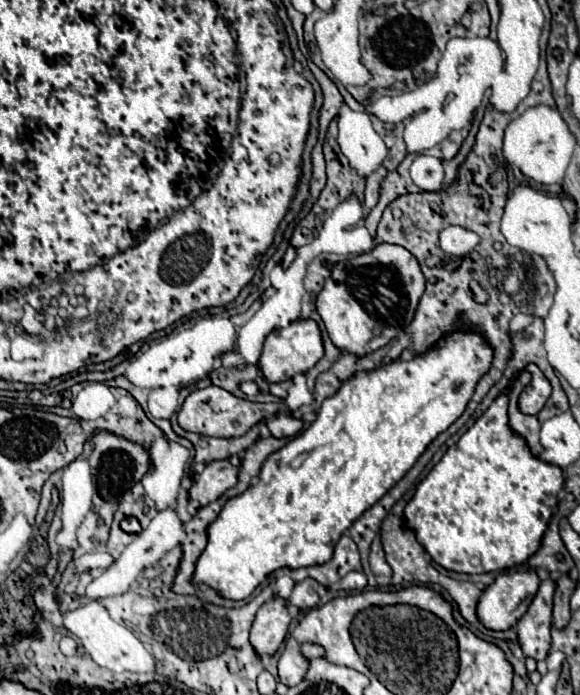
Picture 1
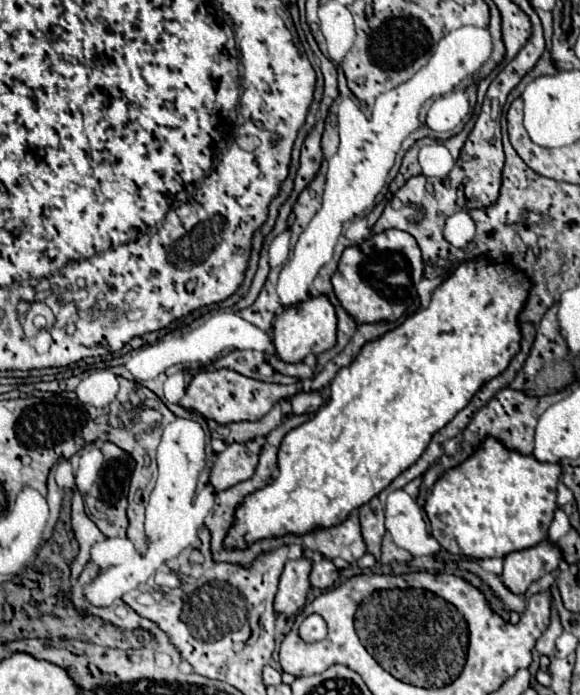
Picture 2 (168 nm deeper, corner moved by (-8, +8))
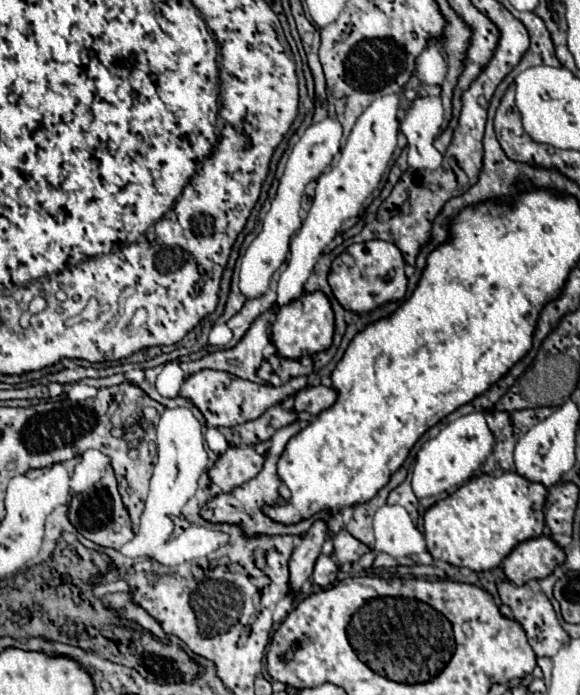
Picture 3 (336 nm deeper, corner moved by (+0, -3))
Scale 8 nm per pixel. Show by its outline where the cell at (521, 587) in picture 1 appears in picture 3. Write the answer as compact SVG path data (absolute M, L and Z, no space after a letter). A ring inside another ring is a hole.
M540 536L518 544L502 562L502 570L508 582L524 586L530 578L540 580L550 576L558 566L558 560L564 562L562 548L556 546L550 538Z

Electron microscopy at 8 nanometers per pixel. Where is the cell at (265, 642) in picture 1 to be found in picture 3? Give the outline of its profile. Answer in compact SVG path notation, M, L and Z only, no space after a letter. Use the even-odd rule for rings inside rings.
M316 520L312 524L312 528L302 536L298 546L294 548L290 564L288 564L288 568L290 568L290 582L288 582L288 586L290 586L292 594L298 594L302 590L304 582L310 580L314 562L320 556L320 548L326 542L326 536L328 536L326 524L322 520Z

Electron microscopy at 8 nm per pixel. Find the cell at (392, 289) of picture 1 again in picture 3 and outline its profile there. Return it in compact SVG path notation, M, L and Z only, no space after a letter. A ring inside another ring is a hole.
M370 240L362 244L352 244L344 254L336 256L332 262L332 270L328 274L328 284L332 288L334 298L342 304L342 308L352 310L356 314L368 314L382 304L398 302L406 296L406 274L404 274L404 258L402 252L384 240ZM346 254L350 262L346 264Z

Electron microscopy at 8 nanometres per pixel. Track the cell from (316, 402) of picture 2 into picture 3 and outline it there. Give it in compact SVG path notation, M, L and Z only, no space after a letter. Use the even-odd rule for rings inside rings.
M310 386L300 390L294 396L294 410L296 412L304 412L308 410L310 414L320 414L322 410L330 408L336 402L336 392L332 388L326 386Z

